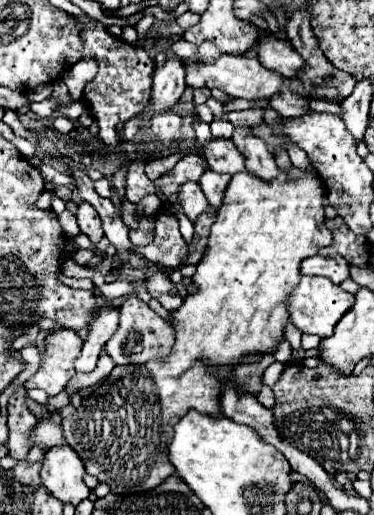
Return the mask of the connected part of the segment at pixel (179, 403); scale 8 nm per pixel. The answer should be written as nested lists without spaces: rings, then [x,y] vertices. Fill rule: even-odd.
[[[311,161],[307,169],[279,169],[279,175],[271,179],[271,183],[251,175],[249,171],[239,171],[239,175],[231,177],[223,203],[217,211],[217,221],[211,227],[205,255],[193,275],[193,283],[199,291],[195,295],[187,295],[183,305],[173,311],[177,339],[169,359],[151,361],[147,365],[117,365],[107,381],[83,399],[75,415],[63,419],[65,441],[79,453],[89,475],[97,475],[99,481],[107,483],[113,493],[127,495],[153,489],[175,473],[175,467],[167,459],[167,447],[171,443],[175,423],[189,409],[219,415],[219,387],[223,379],[229,381],[231,367],[243,355],[271,351],[279,337],[283,337],[283,327],[289,321],[285,301],[301,279],[301,261],[317,255],[319,247],[331,245],[333,241],[333,235],[325,225],[325,195],[327,191],[323,187],[323,179],[319,179],[319,171],[313,169]],[[207,365],[225,367],[217,373],[207,373]]]

